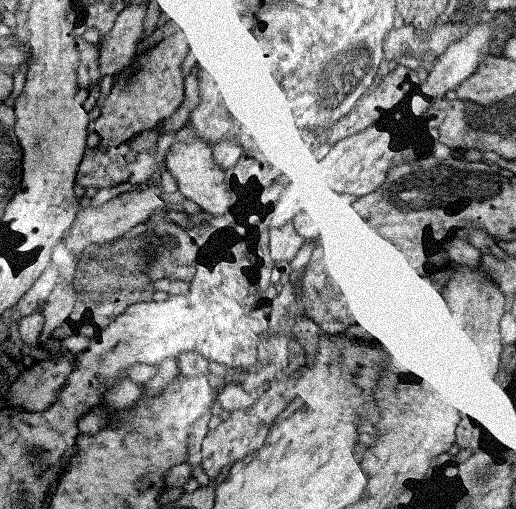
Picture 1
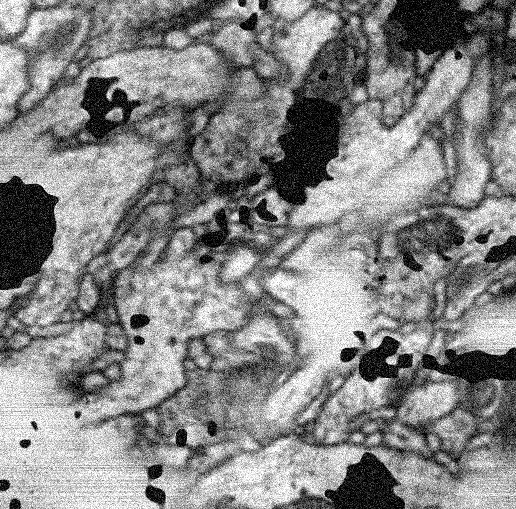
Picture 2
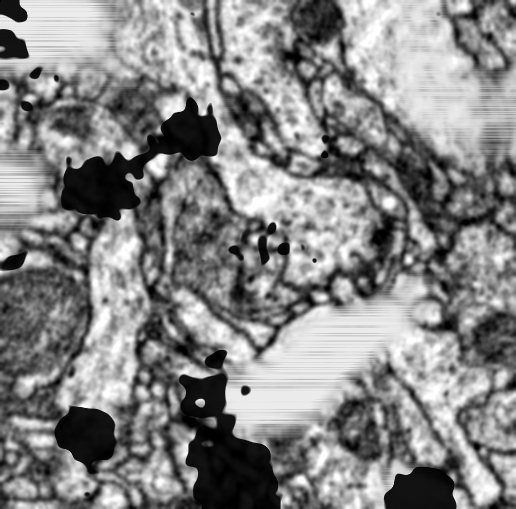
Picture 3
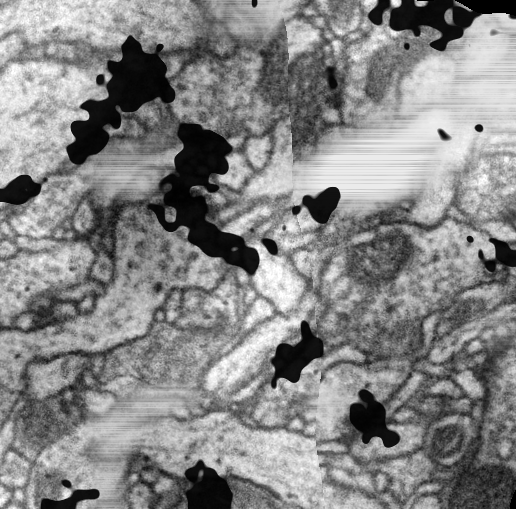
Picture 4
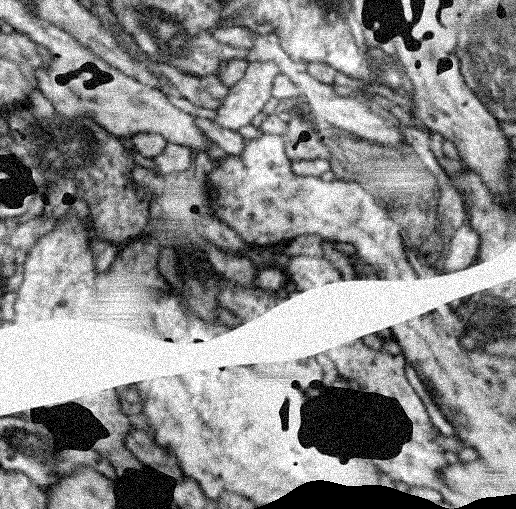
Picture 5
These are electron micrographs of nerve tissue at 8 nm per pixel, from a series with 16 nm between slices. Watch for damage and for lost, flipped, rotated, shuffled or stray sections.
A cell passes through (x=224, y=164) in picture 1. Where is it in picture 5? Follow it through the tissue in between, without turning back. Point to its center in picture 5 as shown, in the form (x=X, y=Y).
(x=232, y=72)

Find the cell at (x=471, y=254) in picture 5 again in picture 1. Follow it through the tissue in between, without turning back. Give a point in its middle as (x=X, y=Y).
(x=30, y=326)

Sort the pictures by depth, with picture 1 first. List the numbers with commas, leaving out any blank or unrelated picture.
1, 2, 4, 3, 5

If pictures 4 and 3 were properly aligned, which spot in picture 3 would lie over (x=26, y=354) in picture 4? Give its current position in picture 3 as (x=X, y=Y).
(x=194, y=87)

